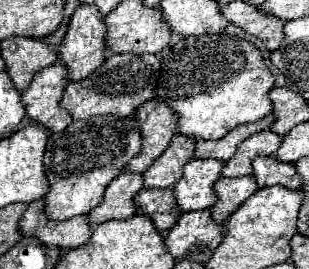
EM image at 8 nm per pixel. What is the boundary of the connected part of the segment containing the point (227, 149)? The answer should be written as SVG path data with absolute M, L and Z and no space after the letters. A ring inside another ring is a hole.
M273 114L253 122L253 124L243 124L239 128L233 128L231 132L227 132L227 136L219 138L219 140L197 140L197 148L195 148L195 158L217 158L217 160L229 160L239 144L243 140L247 140L251 134L261 132L265 128L269 128L273 124Z

